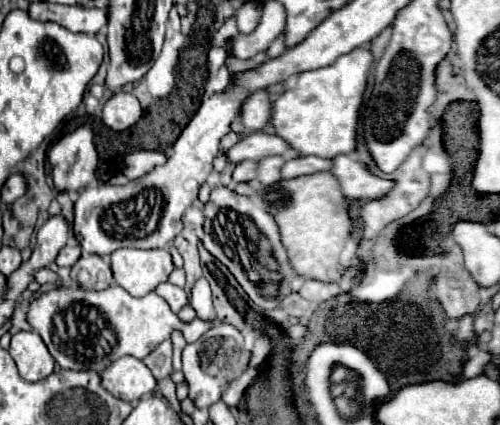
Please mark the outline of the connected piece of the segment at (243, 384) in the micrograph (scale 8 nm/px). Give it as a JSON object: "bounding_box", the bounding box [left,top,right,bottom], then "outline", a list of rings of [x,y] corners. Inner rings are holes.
{"bounding_box":[221,369,257,407],"outline":[[[249,369],[249,373],[243,373],[233,383],[227,383],[227,387],[223,389],[223,397],[221,397],[223,403],[227,403],[227,407],[241,405],[243,403],[243,393],[253,383],[255,377],[257,377],[257,369]]]}

